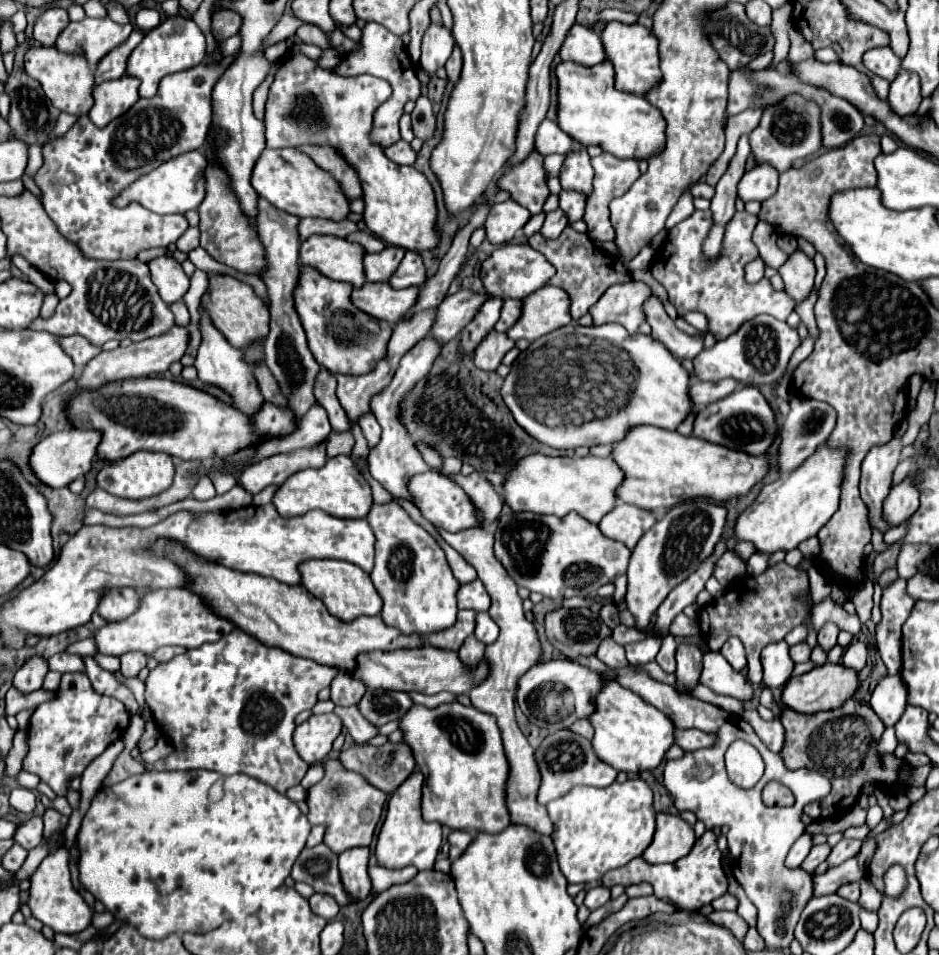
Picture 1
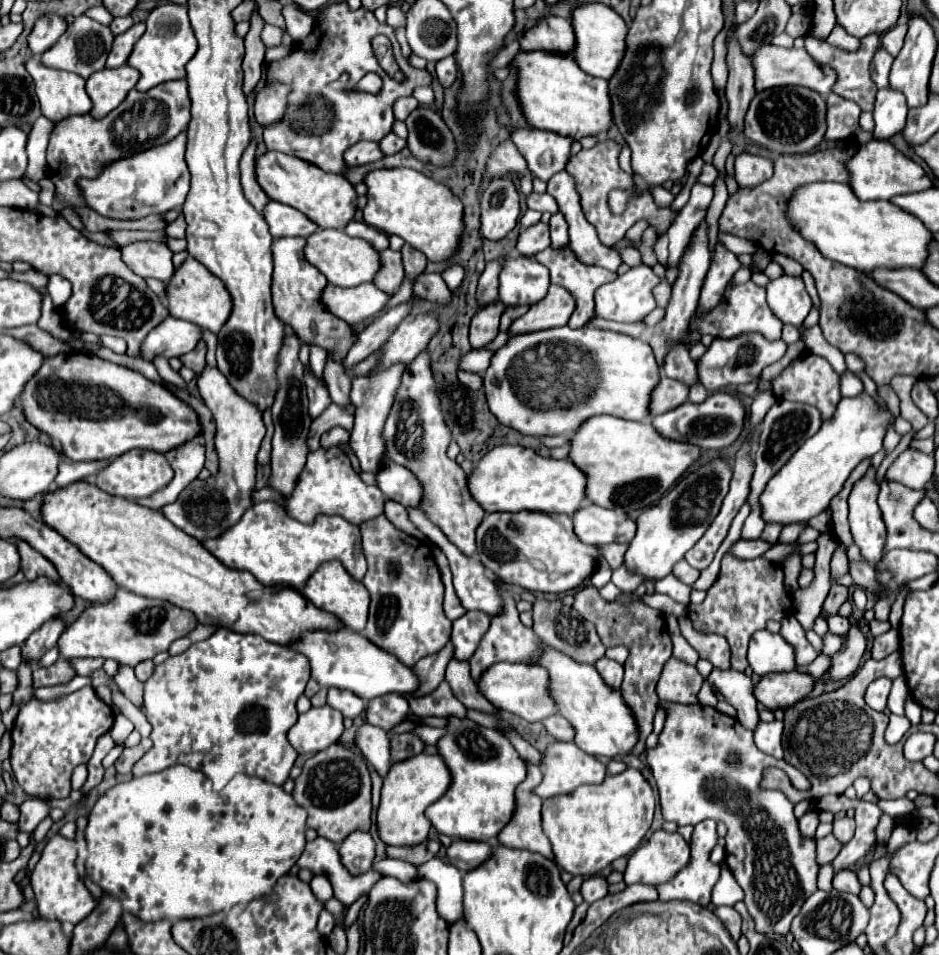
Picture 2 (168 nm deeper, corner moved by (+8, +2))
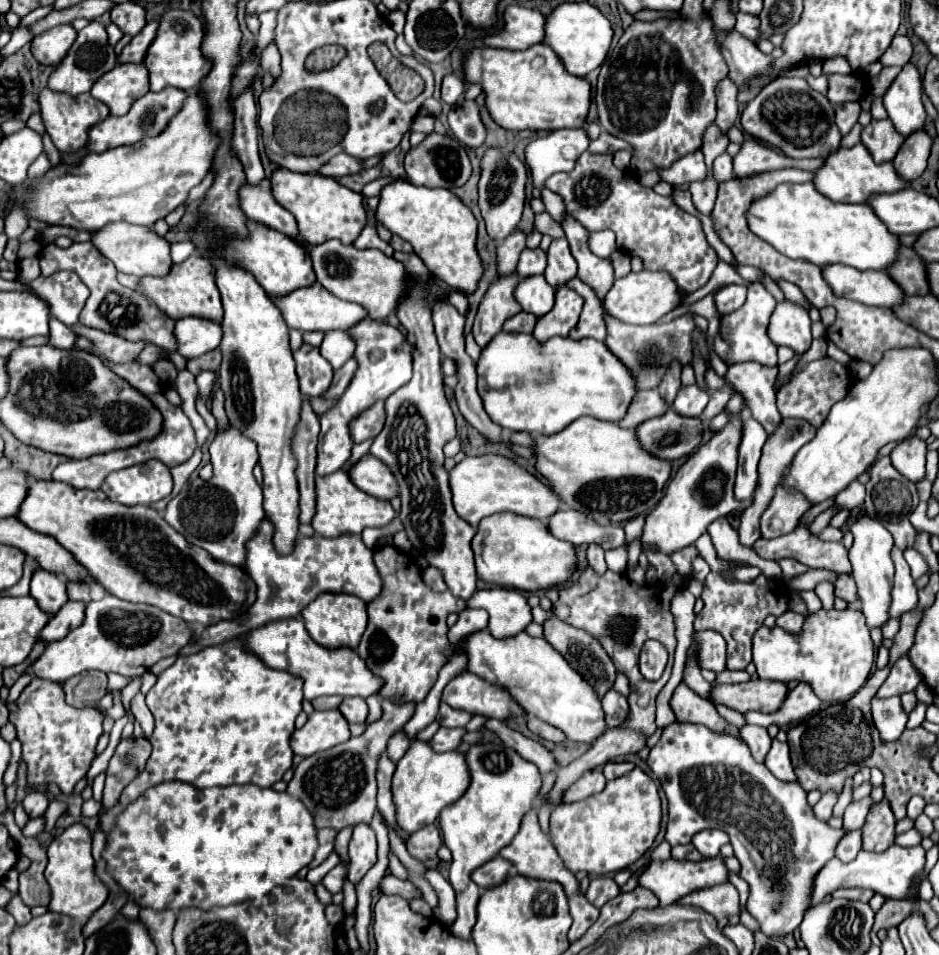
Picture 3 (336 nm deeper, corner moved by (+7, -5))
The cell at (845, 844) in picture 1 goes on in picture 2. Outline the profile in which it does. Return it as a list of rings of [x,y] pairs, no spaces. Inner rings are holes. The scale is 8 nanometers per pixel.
[[[843,817],[843,819],[837,819],[837,821],[833,823],[833,835],[837,837],[839,843],[847,845],[847,843],[851,841],[853,833],[855,833],[855,819]]]

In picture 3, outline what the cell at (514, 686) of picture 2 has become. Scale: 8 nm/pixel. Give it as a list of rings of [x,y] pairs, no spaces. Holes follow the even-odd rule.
[[[462,672],[450,680],[442,690],[440,700],[452,708],[496,720],[506,720],[520,714],[520,708],[512,704],[512,696],[508,696],[504,688],[496,688],[496,684],[484,684],[484,680],[472,676],[470,672]]]

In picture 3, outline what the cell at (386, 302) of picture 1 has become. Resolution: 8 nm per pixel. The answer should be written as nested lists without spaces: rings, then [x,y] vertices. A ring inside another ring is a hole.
[[[314,282],[312,286],[306,286],[306,288],[298,288],[286,296],[270,296],[270,300],[280,308],[288,328],[296,328],[300,332],[348,330],[352,328],[352,324],[356,324],[356,320],[364,318],[364,308],[360,308],[358,304],[348,304],[346,300],[332,296],[330,292],[326,292],[326,288],[320,282]]]

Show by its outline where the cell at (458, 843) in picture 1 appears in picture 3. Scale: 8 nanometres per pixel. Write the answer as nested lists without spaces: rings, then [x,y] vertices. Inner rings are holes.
[[[496,856],[496,860],[490,860],[488,864],[480,866],[476,872],[472,872],[472,880],[482,890],[488,890],[488,888],[500,886],[508,878],[510,870],[512,870],[512,864],[500,856]]]

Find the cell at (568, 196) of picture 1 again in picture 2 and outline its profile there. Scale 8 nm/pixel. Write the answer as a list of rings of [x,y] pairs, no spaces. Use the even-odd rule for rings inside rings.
[[[553,213],[551,217],[551,243],[553,247],[563,247],[569,243],[569,237],[567,237],[567,221],[563,217],[563,213]]]

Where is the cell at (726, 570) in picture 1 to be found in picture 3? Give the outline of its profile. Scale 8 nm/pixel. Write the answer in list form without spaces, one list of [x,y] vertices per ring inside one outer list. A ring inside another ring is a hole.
[[[800,522],[790,534],[772,540],[756,540],[752,546],[760,558],[780,560],[796,558],[810,568],[826,568],[832,572],[850,572],[848,550],[842,542],[824,542],[810,532],[810,524]]]

